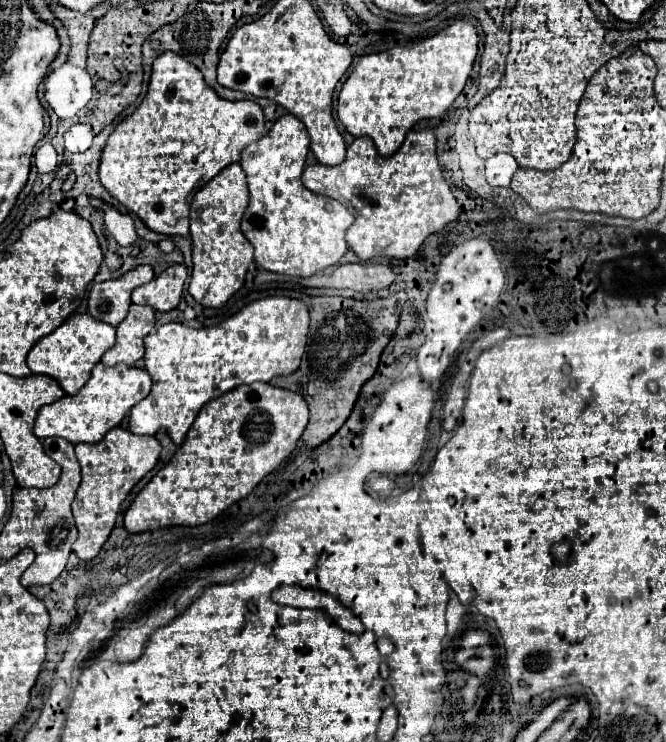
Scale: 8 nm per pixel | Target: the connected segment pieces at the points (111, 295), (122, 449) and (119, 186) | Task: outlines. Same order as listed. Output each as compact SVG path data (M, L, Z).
M140 265L120 279L96 283L88 295L88 313L104 323L120 325L128 315L128 307L132 305L130 295L138 285L144 285L154 279L154 271L150 265Z
M114 427L100 443L78 443L76 457L82 467L82 483L72 503L72 513L78 529L78 539L74 541L72 551L84 561L92 561L110 537L116 515L126 495L158 463L160 443L154 437L134 435L128 429Z
M162 53L152 67L148 93L136 113L116 125L102 151L100 181L104 189L128 211L136 213L144 225L164 235L188 235L190 201L212 177L230 163L240 161L246 145L264 135L264 113L254 101L226 101L218 97L202 79L202 73L176 53Z

